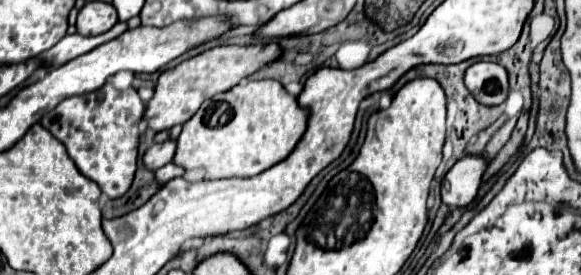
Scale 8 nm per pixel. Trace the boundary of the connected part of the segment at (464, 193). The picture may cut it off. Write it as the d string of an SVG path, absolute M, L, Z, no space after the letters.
M465 154L461 160L457 160L441 186L443 204L449 208L465 208L471 204L479 192L487 166L489 160L485 160L483 154Z

